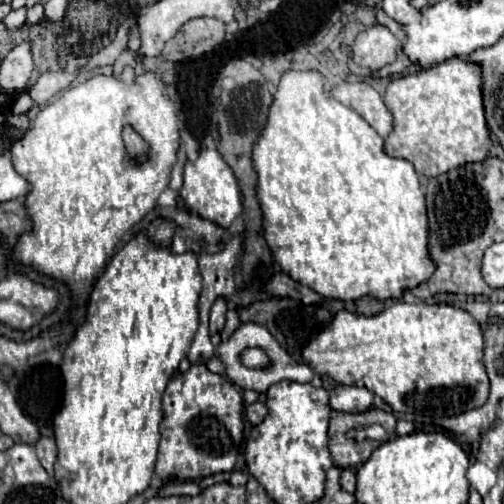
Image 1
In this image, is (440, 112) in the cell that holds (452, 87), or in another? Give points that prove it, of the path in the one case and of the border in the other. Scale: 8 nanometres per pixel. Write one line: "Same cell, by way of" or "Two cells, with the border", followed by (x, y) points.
Same cell, by way of (440, 106)

